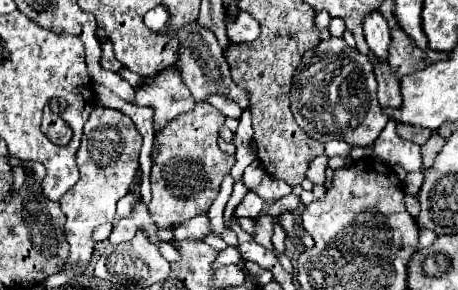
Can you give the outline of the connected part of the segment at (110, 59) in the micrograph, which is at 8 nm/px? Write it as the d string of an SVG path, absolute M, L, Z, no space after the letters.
M108 40L102 42L102 56L100 56L100 64L104 70L112 70L112 72L118 72L122 68L122 64L118 64L118 60L114 58L114 52L112 52L112 44Z

